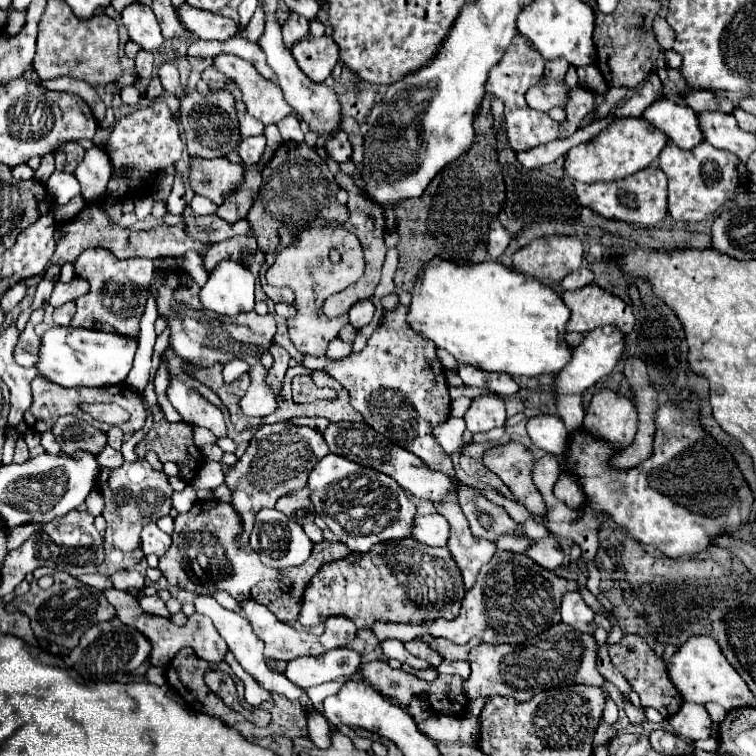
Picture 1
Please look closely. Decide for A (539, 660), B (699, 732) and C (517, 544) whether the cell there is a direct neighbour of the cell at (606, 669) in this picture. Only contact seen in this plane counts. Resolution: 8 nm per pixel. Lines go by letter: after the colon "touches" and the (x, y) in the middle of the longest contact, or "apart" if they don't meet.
A: touches (597, 667)
B: apart
C: apart

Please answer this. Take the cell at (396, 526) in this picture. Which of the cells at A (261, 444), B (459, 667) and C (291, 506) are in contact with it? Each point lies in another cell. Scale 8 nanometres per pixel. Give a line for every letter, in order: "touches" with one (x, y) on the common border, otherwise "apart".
A: touches (314, 466)
B: apart
C: touches (311, 499)

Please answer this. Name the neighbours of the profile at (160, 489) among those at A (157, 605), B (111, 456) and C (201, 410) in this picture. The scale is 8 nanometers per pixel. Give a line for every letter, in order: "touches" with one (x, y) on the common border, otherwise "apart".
A: apart
B: touches (112, 468)
C: apart

